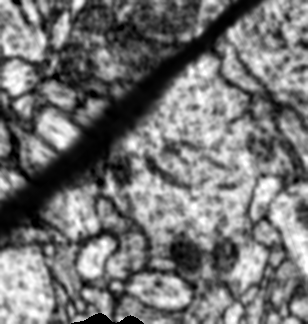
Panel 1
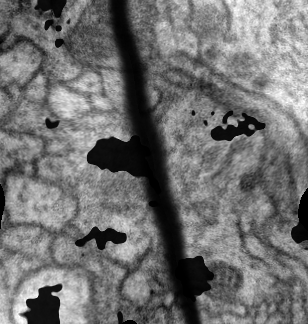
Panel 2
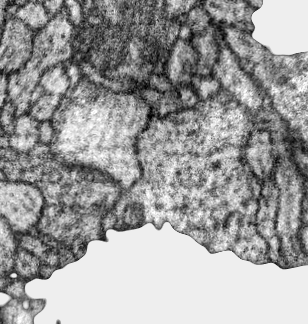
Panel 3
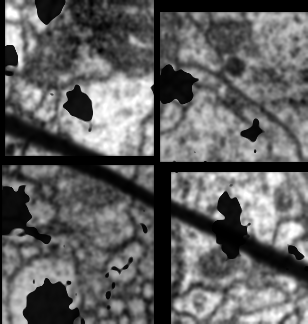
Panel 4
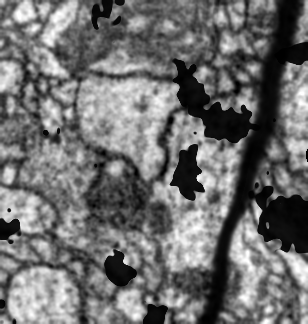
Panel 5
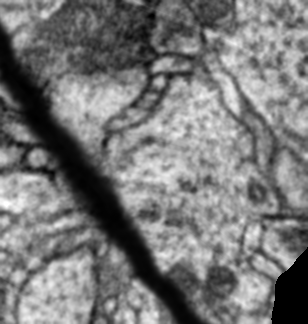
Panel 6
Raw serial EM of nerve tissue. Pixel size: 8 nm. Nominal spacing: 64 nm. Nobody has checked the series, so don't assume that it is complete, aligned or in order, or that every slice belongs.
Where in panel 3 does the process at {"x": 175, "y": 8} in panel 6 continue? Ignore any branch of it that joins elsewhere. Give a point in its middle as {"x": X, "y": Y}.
{"x": 207, "y": 48}

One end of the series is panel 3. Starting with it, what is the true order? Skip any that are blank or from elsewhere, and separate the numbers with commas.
3, 5, 2, 4, 1, 6

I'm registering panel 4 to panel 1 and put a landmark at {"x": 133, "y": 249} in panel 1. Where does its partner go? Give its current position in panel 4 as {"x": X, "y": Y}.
{"x": 176, "y": 259}

